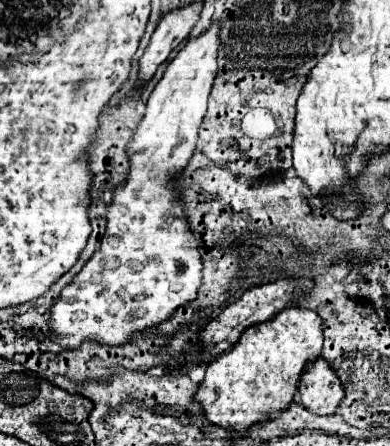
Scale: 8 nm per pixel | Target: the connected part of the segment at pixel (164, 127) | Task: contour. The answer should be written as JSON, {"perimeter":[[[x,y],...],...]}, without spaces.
{"perimeter":[[[212,21],[208,29],[196,37],[188,37],[186,45],[168,63],[162,79],[148,97],[144,119],[140,121],[128,145],[130,177],[126,185],[116,187],[114,201],[106,213],[108,225],[100,251],[90,257],[72,285],[60,293],[60,299],[50,309],[50,331],[56,335],[54,339],[62,345],[62,349],[74,349],[86,339],[94,339],[104,345],[122,345],[132,337],[134,331],[162,323],[174,309],[196,297],[196,291],[202,283],[202,263],[200,253],[196,251],[200,243],[188,231],[188,221],[178,203],[178,195],[172,191],[172,179],[186,167],[192,153],[196,151],[198,127],[206,115],[206,101],[218,71],[216,57],[220,31],[222,21]]]}

